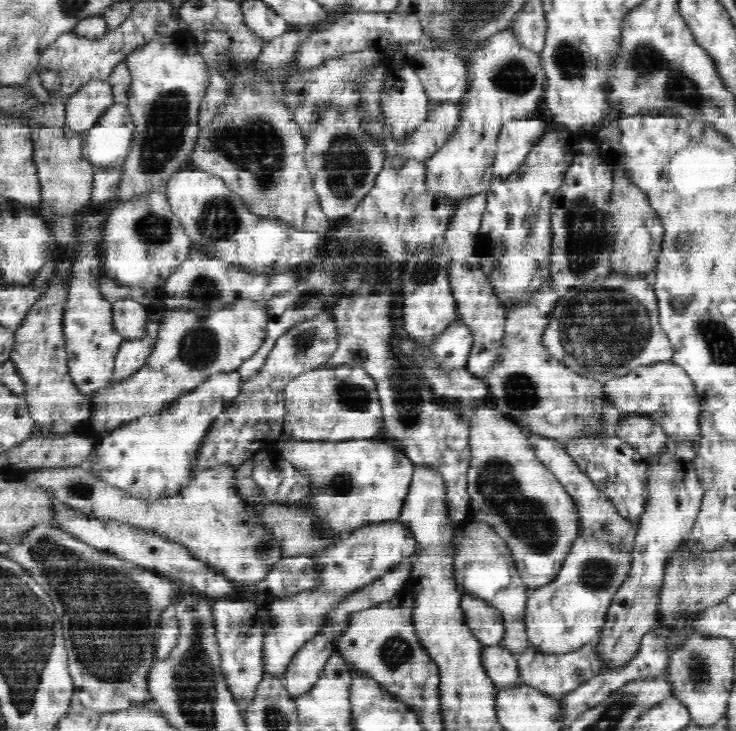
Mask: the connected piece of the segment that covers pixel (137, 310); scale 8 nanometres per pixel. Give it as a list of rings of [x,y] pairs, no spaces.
[[[120,298],[113,302],[114,325],[125,340],[143,339],[148,334],[150,320],[148,306],[132,298]]]

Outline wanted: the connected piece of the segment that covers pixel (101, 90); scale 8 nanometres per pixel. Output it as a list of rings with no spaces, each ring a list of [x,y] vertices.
[[[108,79],[89,80],[66,101],[64,125],[76,134],[88,130],[113,102],[112,85]]]

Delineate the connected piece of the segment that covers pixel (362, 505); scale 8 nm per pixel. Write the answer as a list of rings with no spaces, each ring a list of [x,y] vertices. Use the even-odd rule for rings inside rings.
[[[281,435],[278,436],[274,443],[271,445],[271,448],[276,448],[278,453],[284,457],[288,462],[292,463],[300,472],[303,474],[311,474],[313,478],[313,486],[310,490],[310,495],[314,497],[316,507],[318,507],[318,513],[320,517],[323,517],[323,520],[327,520],[327,524],[332,526],[332,529],[336,530],[356,530],[366,525],[371,525],[372,523],[382,523],[383,521],[389,521],[398,519],[403,511],[404,505],[407,502],[407,496],[410,492],[411,482],[413,479],[413,468],[414,463],[402,452],[394,452],[394,446],[388,446],[388,444],[372,444],[370,440],[300,440],[295,436]]]

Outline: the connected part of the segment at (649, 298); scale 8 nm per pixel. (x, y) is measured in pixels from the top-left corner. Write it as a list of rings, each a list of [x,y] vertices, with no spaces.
[[[599,277],[587,287],[568,289],[552,315],[543,340],[552,356],[600,384],[640,367],[670,363],[675,358],[674,345],[659,322],[655,291],[645,279]]]

